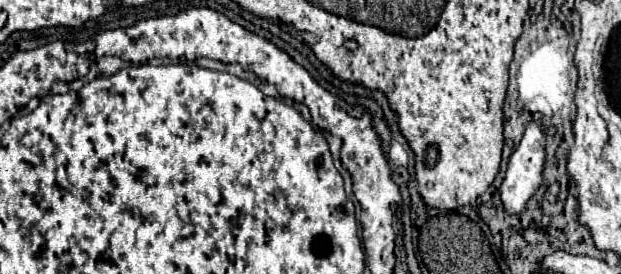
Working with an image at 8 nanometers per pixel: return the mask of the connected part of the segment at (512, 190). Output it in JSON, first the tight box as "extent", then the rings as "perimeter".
{"extent":[500,113,546,215],"perimeter":[[[534,113],[532,119],[526,125],[526,131],[522,135],[522,141],[518,143],[518,147],[514,149],[514,153],[510,155],[508,161],[508,169],[506,169],[506,177],[500,185],[500,199],[504,205],[504,211],[508,215],[520,215],[526,209],[526,203],[532,199],[532,195],[536,193],[536,189],[542,185],[542,171],[544,171],[544,161],[546,161],[546,151],[542,147],[542,115]]]}

